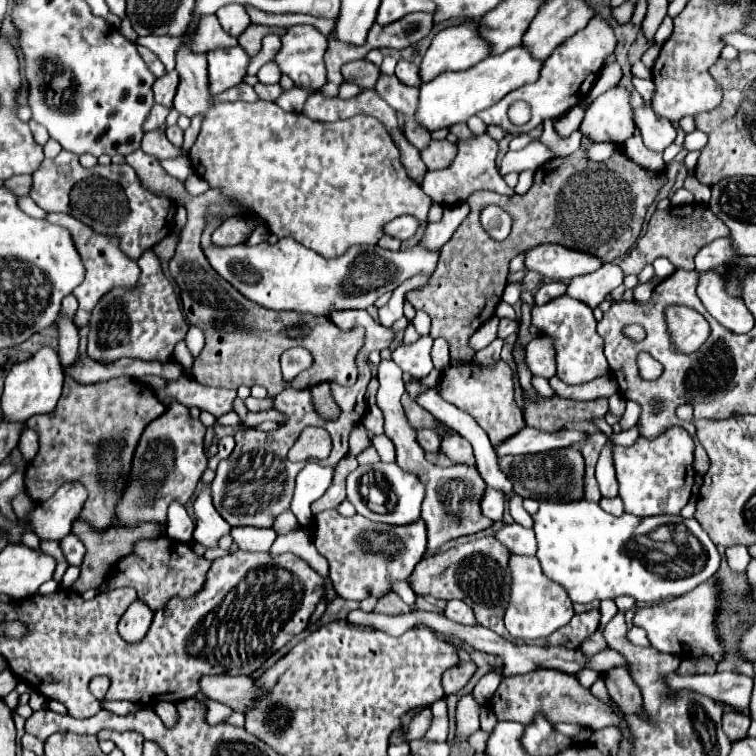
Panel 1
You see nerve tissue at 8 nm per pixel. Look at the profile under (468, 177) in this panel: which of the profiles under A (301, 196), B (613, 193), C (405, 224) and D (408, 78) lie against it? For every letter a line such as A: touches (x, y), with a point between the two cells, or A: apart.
A: touches (425, 192)
B: touches (492, 191)
C: apart
D: apart

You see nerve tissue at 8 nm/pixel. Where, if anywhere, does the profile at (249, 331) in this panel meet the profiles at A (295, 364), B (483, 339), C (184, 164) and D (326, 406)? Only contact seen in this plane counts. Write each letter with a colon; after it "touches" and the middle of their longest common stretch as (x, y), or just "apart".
A: touches (300, 372)
B: apart
C: touches (168, 173)
D: touches (319, 383)

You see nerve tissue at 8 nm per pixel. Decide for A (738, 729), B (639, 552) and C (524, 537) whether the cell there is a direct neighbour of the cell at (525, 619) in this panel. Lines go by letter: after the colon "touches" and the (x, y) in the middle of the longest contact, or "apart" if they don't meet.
A: apart
B: touches (553, 580)
C: touches (523, 554)

